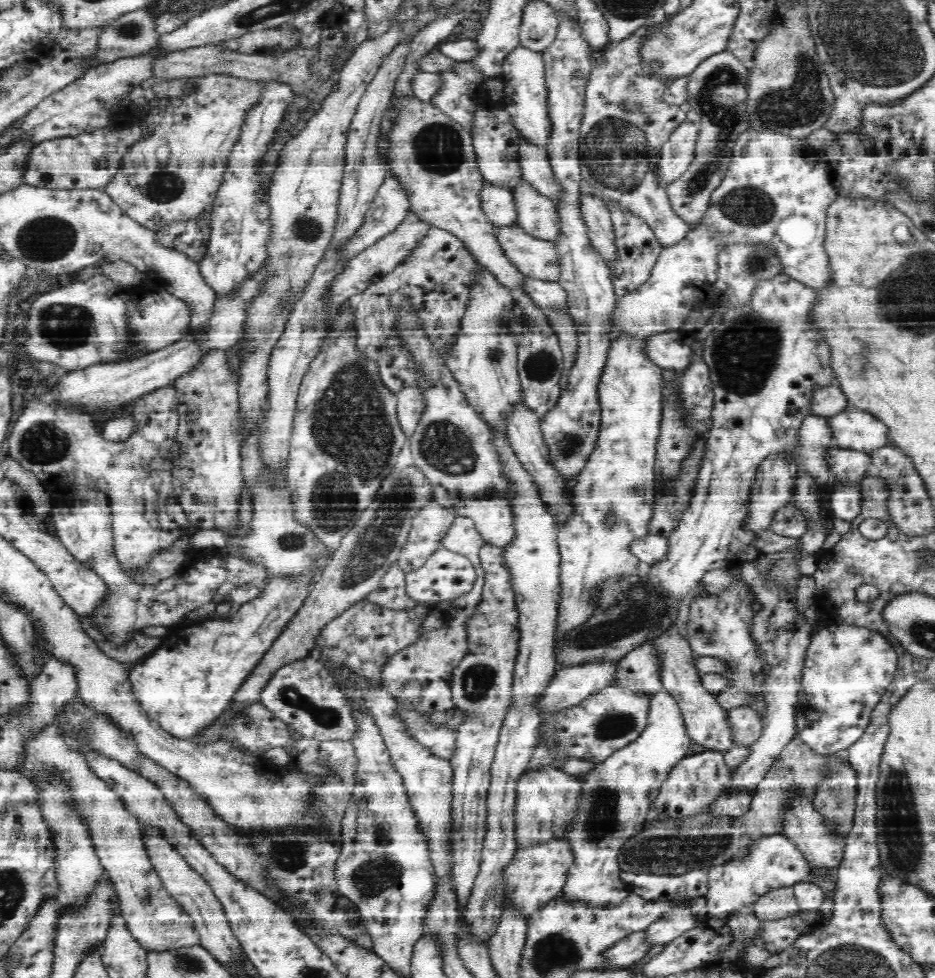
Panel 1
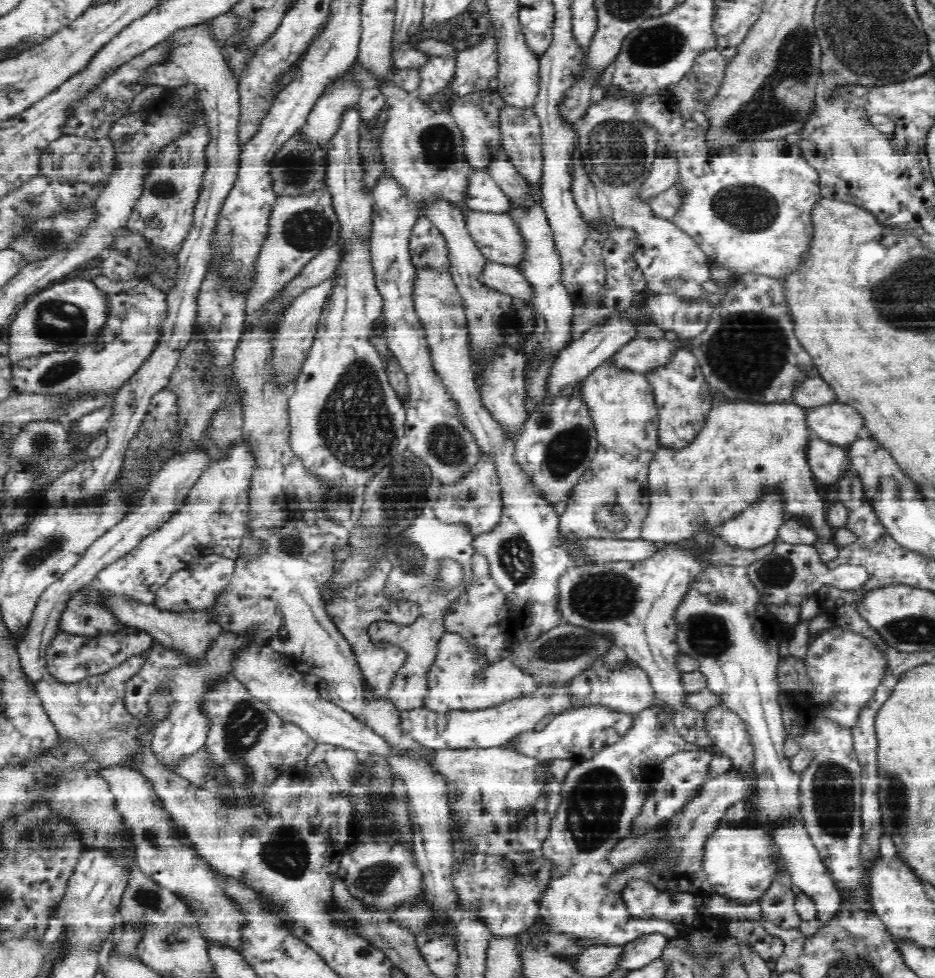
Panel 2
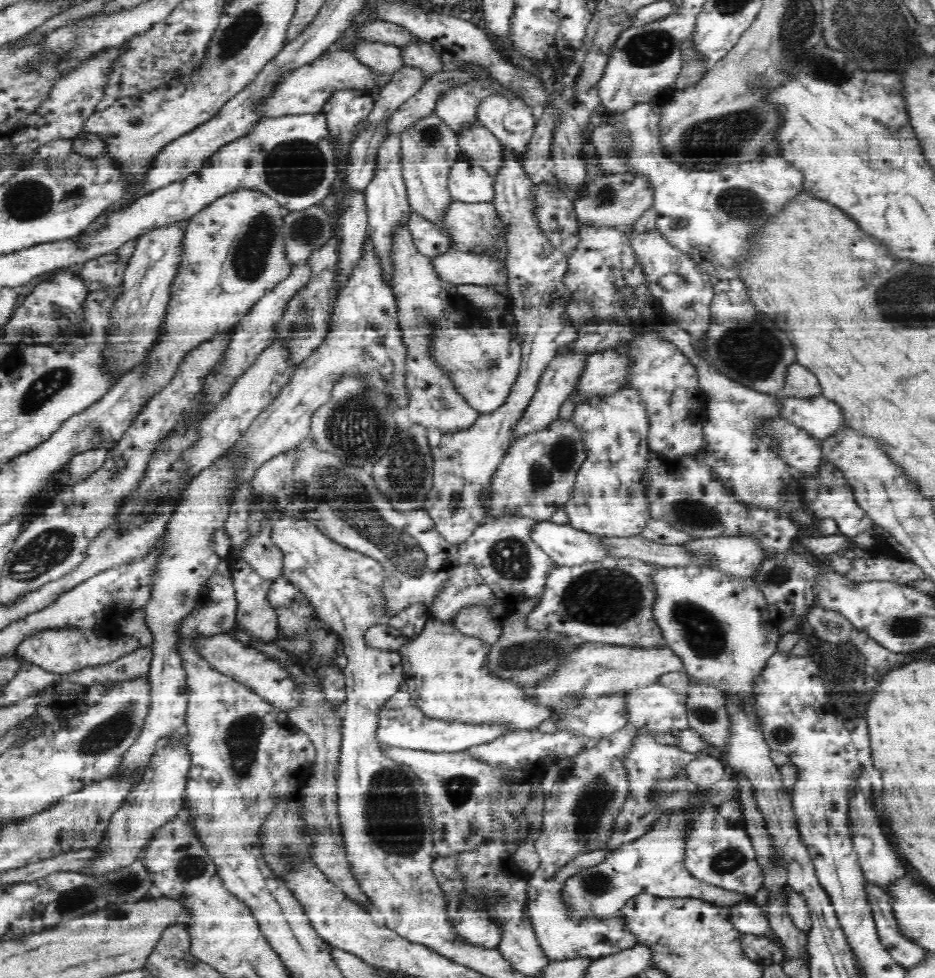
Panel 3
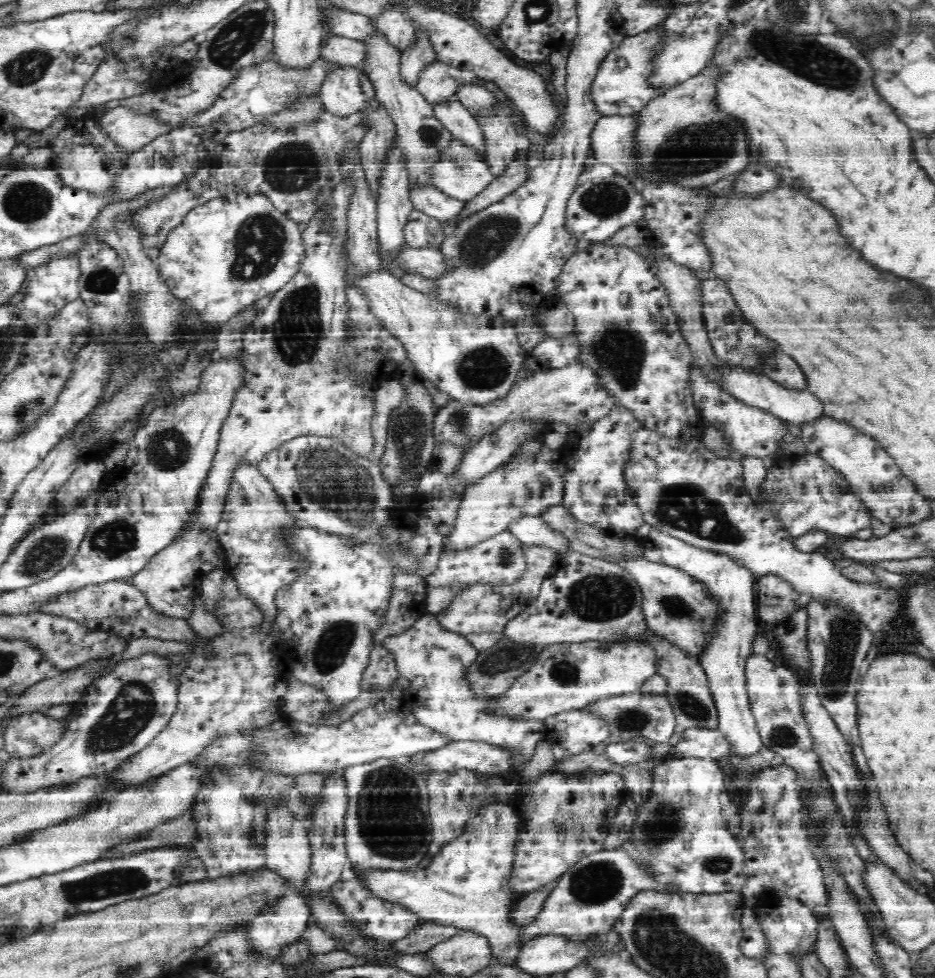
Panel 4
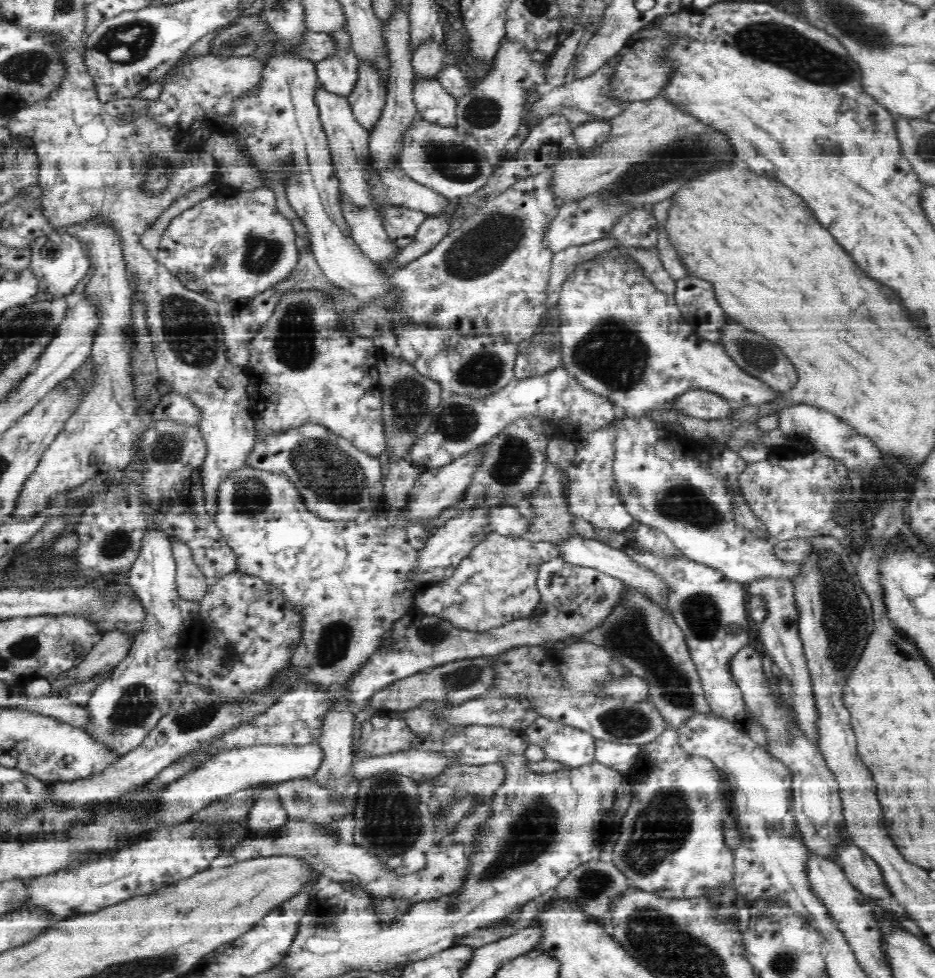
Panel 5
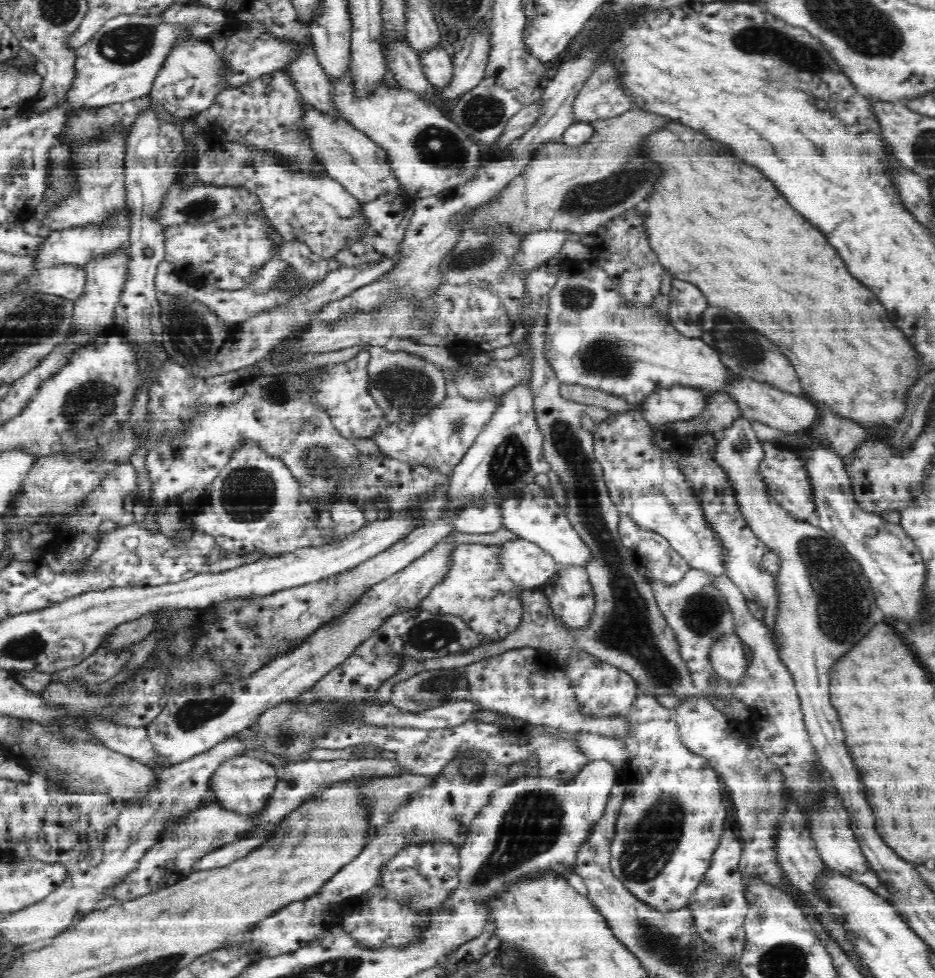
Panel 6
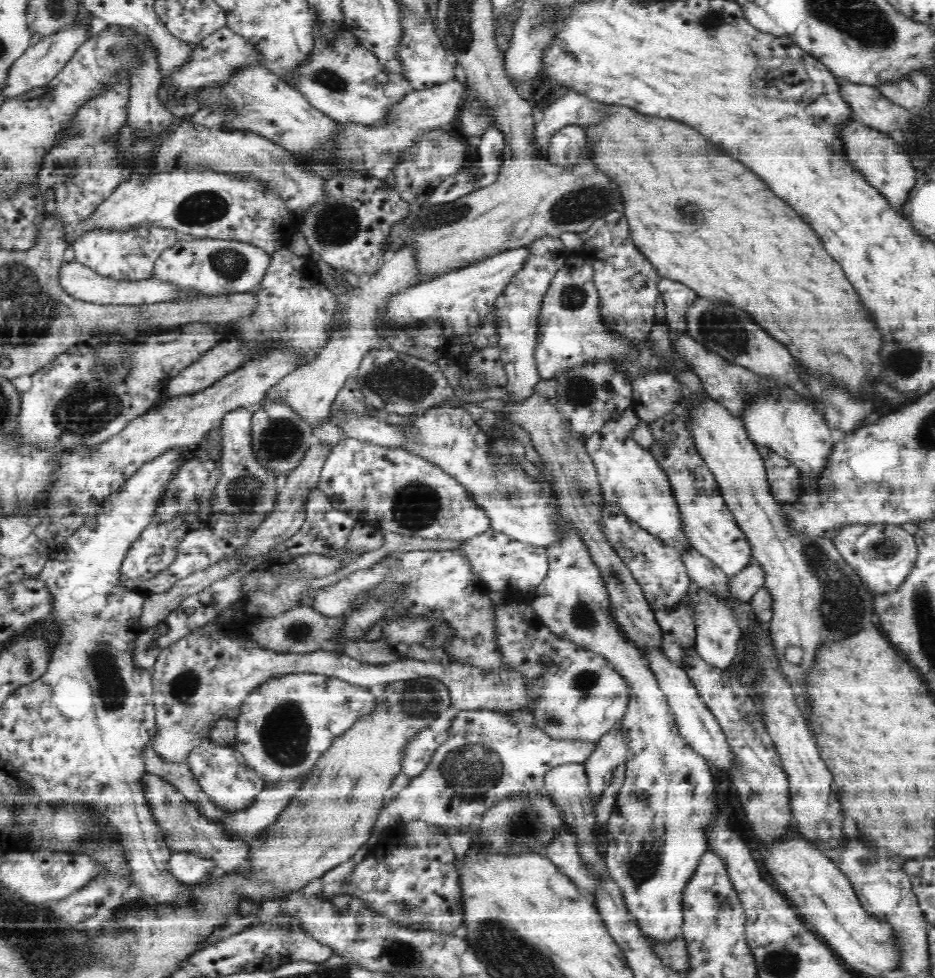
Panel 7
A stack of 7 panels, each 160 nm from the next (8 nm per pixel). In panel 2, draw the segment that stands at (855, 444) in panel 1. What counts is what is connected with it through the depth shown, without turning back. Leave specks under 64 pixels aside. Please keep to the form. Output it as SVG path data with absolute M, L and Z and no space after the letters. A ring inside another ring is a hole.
M836 403L820 409L810 410L808 426L815 438L832 444L850 447L856 441L872 438L862 414L854 406Z

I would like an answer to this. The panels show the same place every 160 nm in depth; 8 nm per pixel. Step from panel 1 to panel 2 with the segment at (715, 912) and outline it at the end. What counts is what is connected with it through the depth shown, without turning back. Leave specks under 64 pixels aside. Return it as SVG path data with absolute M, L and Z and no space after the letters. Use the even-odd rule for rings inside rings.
M723 823L707 840L703 854L703 869L706 871L711 891L716 896L728 899L731 904L748 906L760 900L777 878L788 873L784 854L777 845L772 829L760 826L742 828ZM730 826L730 828L724 828Z

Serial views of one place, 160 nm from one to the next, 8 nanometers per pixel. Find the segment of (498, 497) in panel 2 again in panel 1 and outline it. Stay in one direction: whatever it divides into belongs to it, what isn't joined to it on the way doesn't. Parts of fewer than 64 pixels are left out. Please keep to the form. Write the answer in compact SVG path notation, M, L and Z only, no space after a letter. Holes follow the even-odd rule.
M502 497L484 501L458 501L455 511L460 517L470 517L485 542L506 548L517 537L512 506Z

